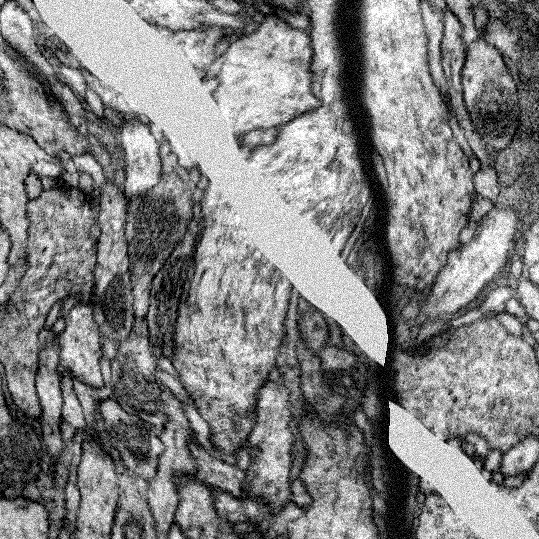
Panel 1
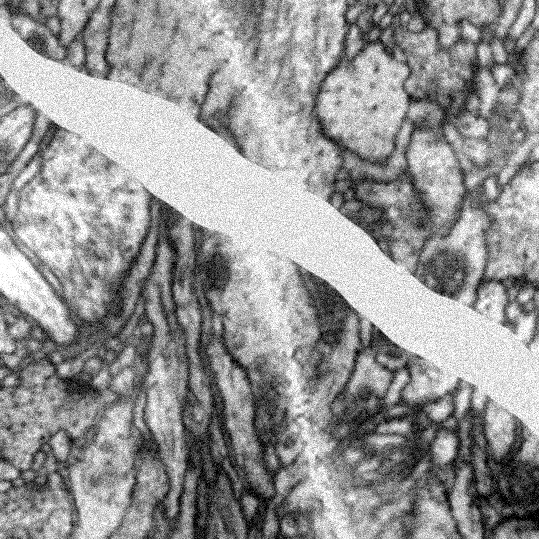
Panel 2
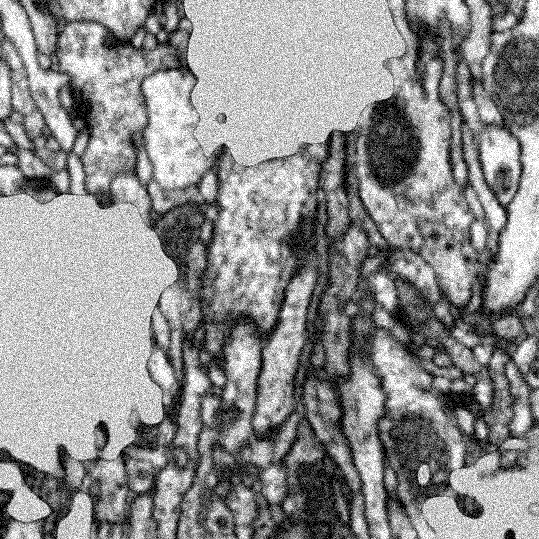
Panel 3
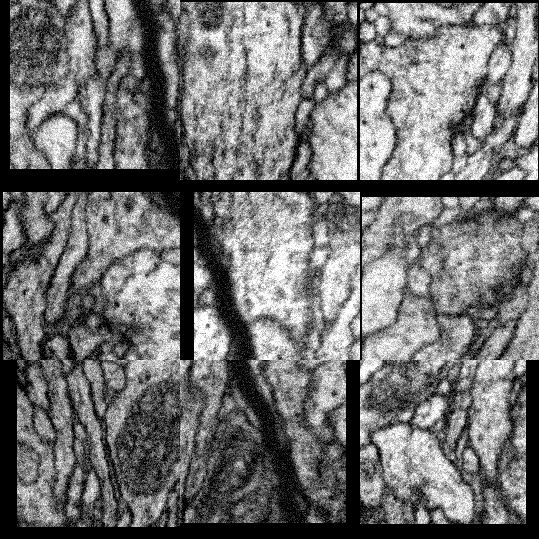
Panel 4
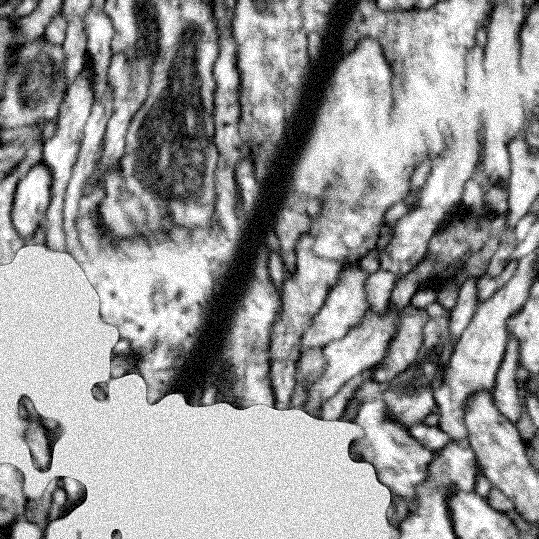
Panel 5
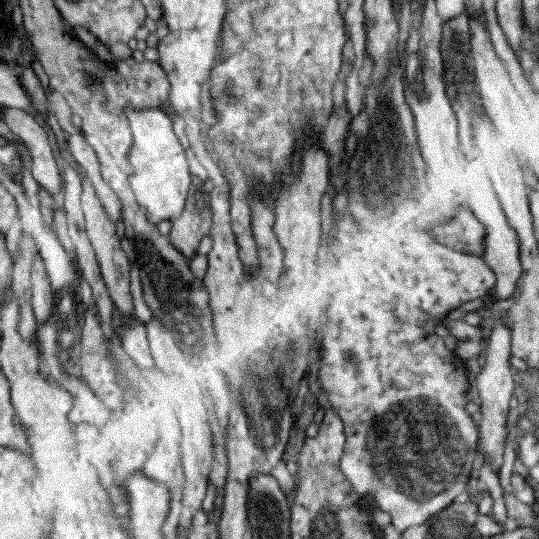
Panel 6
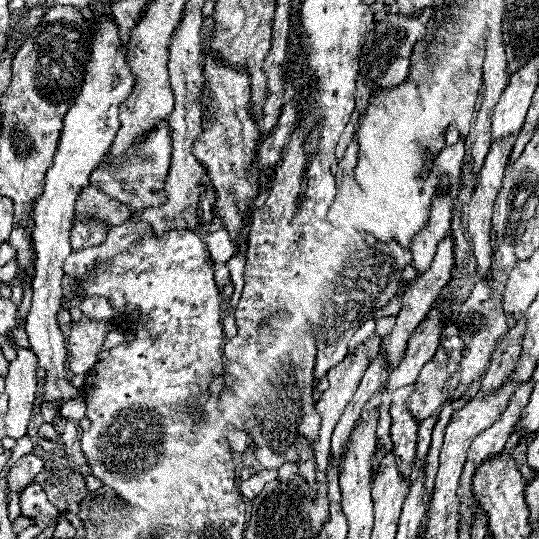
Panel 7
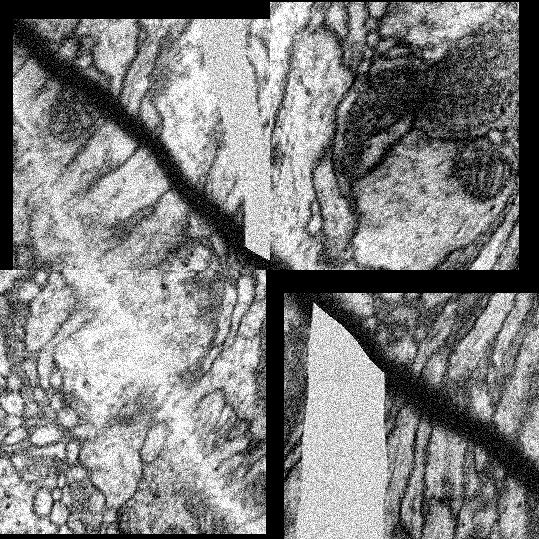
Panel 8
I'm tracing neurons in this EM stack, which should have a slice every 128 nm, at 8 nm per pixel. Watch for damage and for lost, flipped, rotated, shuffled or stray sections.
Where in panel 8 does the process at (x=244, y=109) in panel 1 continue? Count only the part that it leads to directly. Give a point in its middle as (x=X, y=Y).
(x=439, y=196)

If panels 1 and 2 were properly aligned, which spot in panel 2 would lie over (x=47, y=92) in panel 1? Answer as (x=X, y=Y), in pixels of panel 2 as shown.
(x=503, y=70)

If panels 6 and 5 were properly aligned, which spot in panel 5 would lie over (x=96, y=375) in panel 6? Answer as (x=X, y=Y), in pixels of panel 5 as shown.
(x=403, y=361)

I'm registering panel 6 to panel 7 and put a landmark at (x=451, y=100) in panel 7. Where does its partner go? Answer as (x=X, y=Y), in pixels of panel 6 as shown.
(x=75, y=105)

